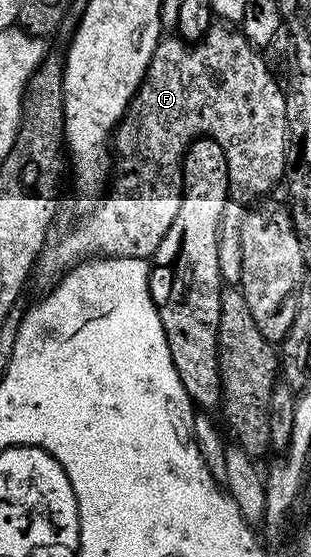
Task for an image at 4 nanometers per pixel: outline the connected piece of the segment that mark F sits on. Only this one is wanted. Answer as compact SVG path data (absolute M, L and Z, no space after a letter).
M223 24L212 26L210 32L203 37L203 41L196 42L194 45L188 44L175 36L164 37L163 41L159 43L157 52L153 56L151 67L145 76L145 80L141 84L141 88L137 92L137 96L131 102L130 108L127 109L127 114L123 117L122 122L119 123L118 130L116 130L113 135L113 154L117 159L113 166L113 174L115 177L113 186L119 189L119 194L113 195L112 198L104 197L102 199L102 201L104 200L103 207L101 207L96 214L89 215L56 250L54 250L54 248L48 249L46 253L42 255L41 261L37 266L37 282L39 278L41 285L47 286L46 288L54 287L60 275L78 266L80 262L90 259L92 256L98 256L100 258L154 259L157 248L161 248L161 240L165 240L165 236L169 236L169 228L173 228L173 220L177 220L177 212L181 212L181 204L183 203L183 160L187 156L187 147L202 137L212 138L214 142L221 144L221 148L225 148L225 156L229 160L231 193L234 201L237 200L241 205L248 205L247 207L250 207L252 204L258 203L264 196L267 196L262 196L262 194L269 193L277 184L279 186L280 183L284 181L284 174L286 172L286 96L280 80L278 82L278 80L267 71L267 66L263 63L262 57L264 57L264 55L250 46L243 33L238 29L228 28Z

